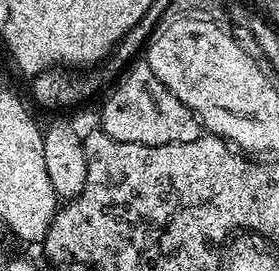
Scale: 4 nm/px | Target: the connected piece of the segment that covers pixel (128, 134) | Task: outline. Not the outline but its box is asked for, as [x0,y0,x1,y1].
[101,59,201,144]

